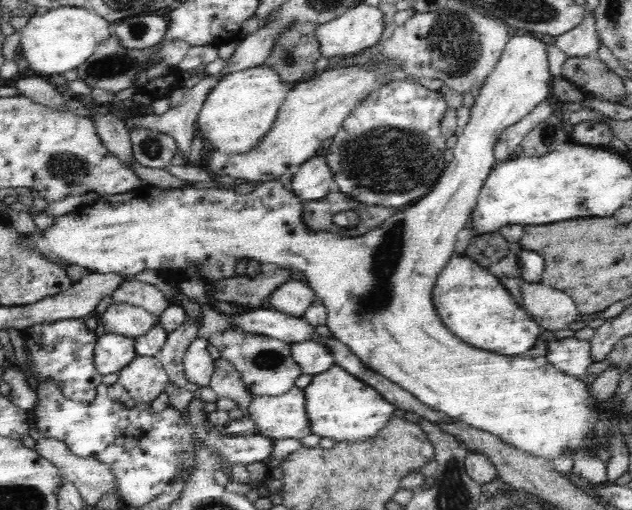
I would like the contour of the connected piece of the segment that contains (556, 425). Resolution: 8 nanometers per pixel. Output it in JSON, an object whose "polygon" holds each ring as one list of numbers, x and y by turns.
{"polygon":[[532,33,510,37,497,65,485,77,479,95,474,98,469,123,465,124,453,148,453,160,441,172,432,191,363,237,309,233,302,224,303,202,292,190,287,191,279,179,262,182,248,195,213,187,164,189,142,185,125,194,105,195,95,205,61,215,55,218,52,227,39,229,39,233,18,233,16,237,23,250,34,251,34,254,63,269,65,265,79,265,84,271,120,271,131,278,144,270,153,270,176,283,192,278,213,283,235,275,235,264,241,259,257,260,263,266,292,268,313,288,316,298,325,304,329,313,326,326,331,337,344,343,367,367,387,375,393,383,405,388,431,409,471,427,494,433,521,451,543,455,551,461,562,454,571,457,574,450,587,453,587,446,583,443,589,431,594,431,596,439,609,448,606,432,613,414,613,398,604,412,597,414,589,406,588,384,578,376,557,370,547,362,547,356,499,355,461,343,441,323,431,301,437,273,454,255,455,237,470,222,481,189,497,163,494,145,507,127,521,121,547,100,552,93,552,78,545,42]]}

